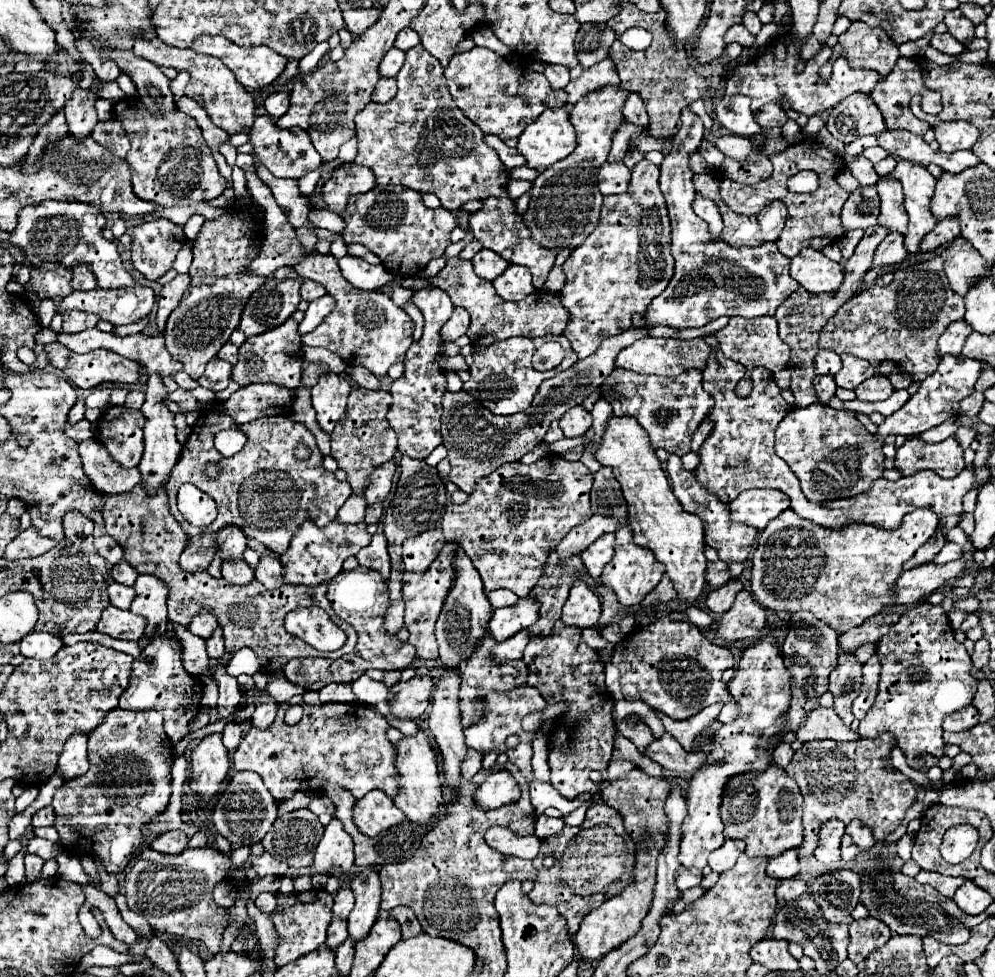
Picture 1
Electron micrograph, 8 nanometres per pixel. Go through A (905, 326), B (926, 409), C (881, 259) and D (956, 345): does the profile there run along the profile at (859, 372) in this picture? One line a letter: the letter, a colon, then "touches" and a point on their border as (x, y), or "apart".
A: touches (860, 357)
B: apart
C: apart
D: apart

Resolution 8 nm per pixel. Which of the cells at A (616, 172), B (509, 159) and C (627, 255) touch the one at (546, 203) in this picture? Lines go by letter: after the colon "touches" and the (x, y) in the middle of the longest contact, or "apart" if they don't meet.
A: touches (597, 178)
B: apart
C: touches (596, 227)

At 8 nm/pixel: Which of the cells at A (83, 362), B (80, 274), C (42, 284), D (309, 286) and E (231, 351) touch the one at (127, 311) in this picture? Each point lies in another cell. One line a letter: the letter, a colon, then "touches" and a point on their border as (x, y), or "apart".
A: apart
B: touches (84, 289)
C: touches (65, 295)
D: apart
E: apart

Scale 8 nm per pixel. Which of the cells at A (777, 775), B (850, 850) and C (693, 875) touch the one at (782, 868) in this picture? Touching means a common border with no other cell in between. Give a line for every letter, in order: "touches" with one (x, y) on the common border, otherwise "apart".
A: touches (781, 852)
B: apart
C: apart

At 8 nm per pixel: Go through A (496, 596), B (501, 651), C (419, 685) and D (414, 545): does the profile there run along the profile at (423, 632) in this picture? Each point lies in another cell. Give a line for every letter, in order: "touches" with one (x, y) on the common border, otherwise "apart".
A: apart
B: apart
C: apart
D: touches (430, 565)

